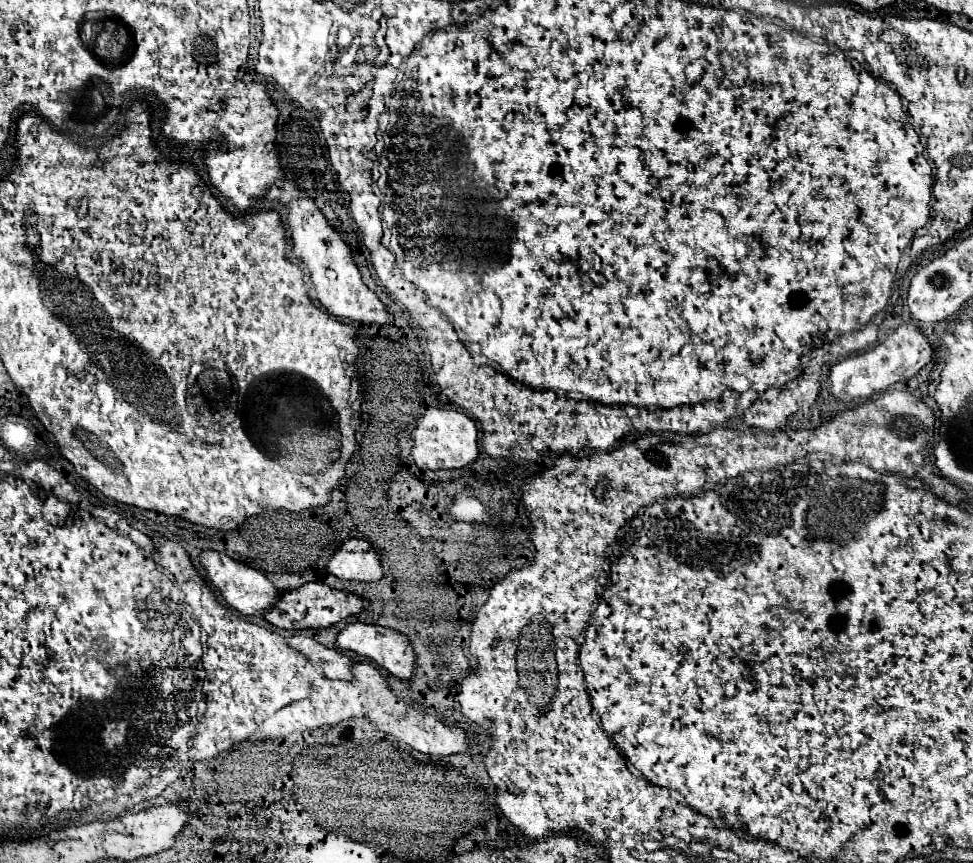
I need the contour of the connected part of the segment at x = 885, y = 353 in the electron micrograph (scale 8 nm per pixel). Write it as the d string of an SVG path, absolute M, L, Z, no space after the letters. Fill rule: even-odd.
M901 325L895 329L881 345L875 349L843 359L829 371L829 383L831 383L831 395L837 401L853 401L853 399L869 399L871 395L885 391L889 385L911 379L925 363L929 363L933 355L931 345L921 335L921 331L915 325Z

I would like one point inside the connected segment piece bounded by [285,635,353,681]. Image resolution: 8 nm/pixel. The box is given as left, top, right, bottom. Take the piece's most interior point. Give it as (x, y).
(335, 664)

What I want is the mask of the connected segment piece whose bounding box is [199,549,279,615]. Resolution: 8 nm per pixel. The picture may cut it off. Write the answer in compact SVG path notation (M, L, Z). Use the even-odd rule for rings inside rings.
M201 551L199 555L199 563L205 569L205 575L209 579L209 583L225 597L225 603L229 607L233 607L235 611L239 611L241 615L263 615L261 611L265 611L267 607L271 607L279 595L279 589L259 571L255 571L253 567L247 567L243 563L233 561L231 557L227 557L225 553L219 551Z

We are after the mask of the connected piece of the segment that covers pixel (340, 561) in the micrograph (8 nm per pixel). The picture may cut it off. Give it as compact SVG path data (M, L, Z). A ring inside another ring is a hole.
M349 539L337 547L327 563L327 573L347 581L377 581L383 577L379 557L363 539Z

